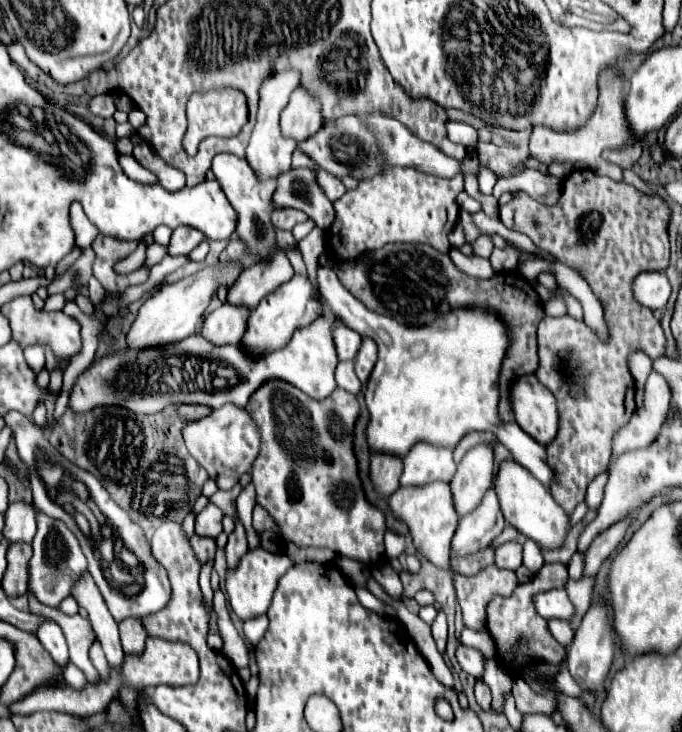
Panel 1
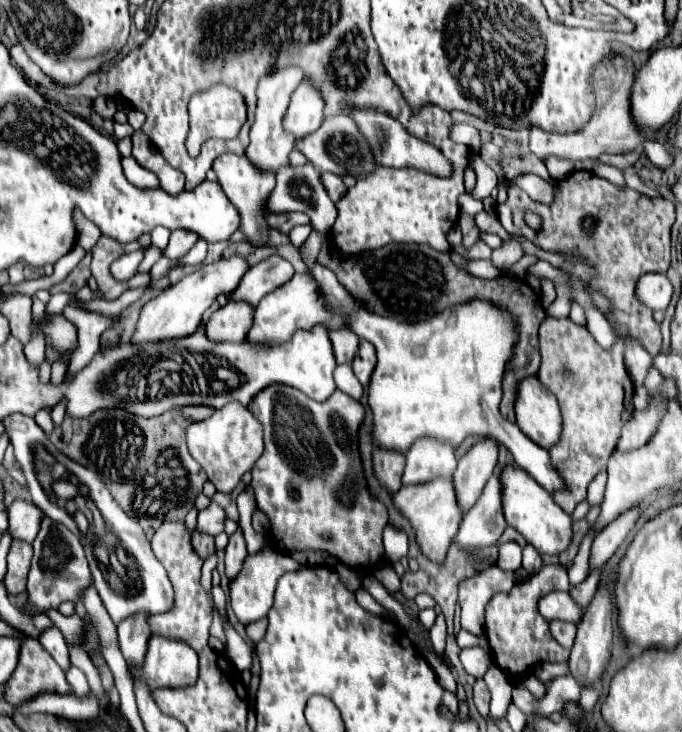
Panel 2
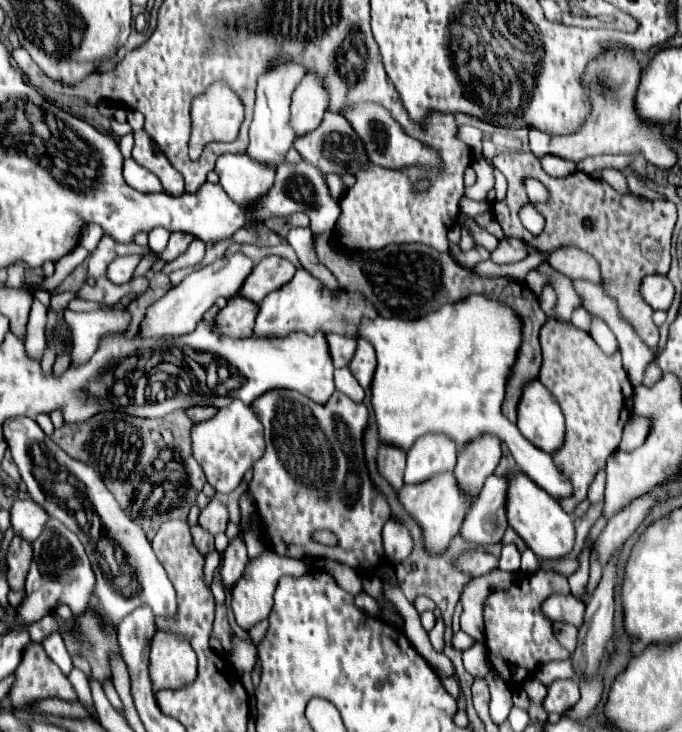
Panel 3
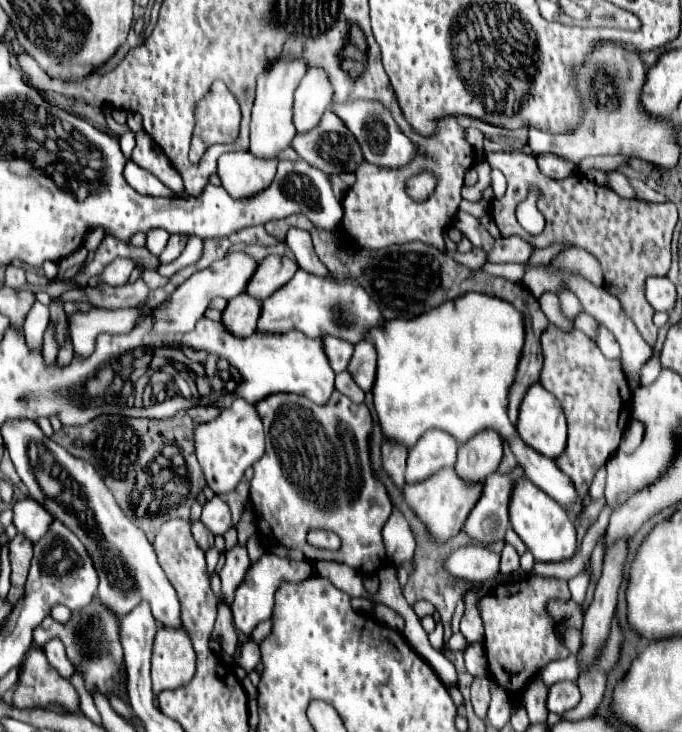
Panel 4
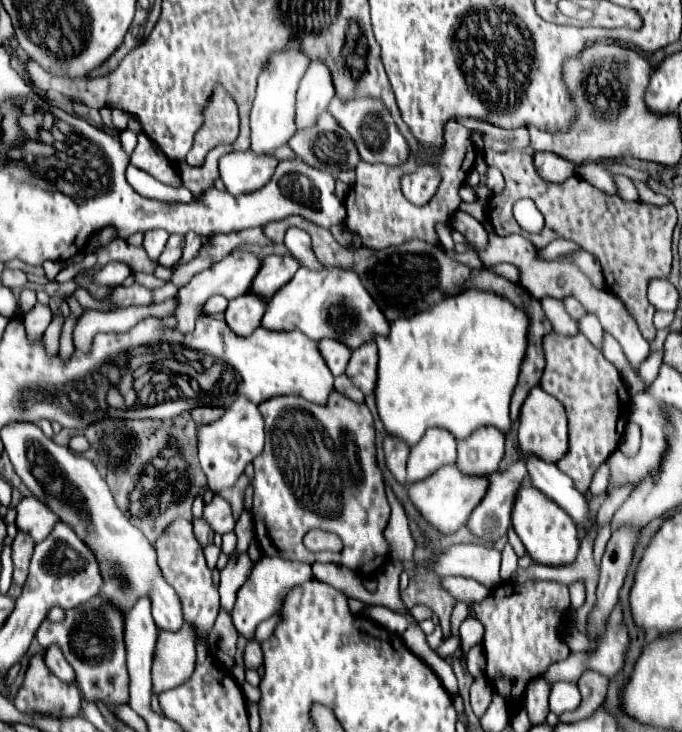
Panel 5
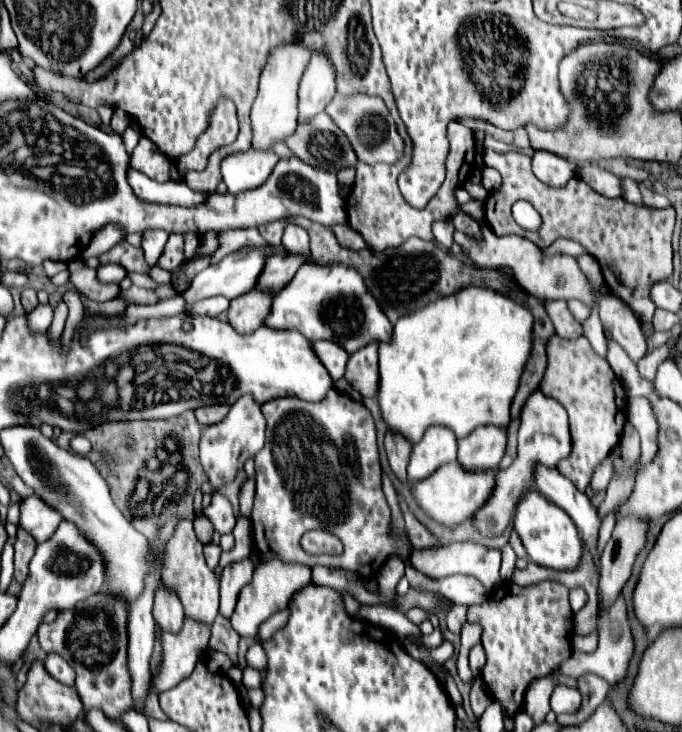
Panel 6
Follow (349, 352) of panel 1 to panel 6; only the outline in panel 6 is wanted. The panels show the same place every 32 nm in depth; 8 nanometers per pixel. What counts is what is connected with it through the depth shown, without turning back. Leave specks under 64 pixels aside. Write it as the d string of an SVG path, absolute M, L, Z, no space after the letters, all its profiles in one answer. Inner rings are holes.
M318 340L318 342L310 342L312 350L316 352L318 360L324 364L324 368L328 370L328 374L338 380L344 376L344 368L348 362L348 354L334 342L328 340Z

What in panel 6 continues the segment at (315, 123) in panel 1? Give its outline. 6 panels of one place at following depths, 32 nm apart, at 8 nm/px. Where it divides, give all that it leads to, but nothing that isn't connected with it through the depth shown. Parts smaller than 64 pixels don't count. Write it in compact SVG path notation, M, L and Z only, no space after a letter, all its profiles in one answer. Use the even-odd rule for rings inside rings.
M314 52L300 80L300 116L298 122L308 122L314 114L324 112L336 94L336 68L328 52Z

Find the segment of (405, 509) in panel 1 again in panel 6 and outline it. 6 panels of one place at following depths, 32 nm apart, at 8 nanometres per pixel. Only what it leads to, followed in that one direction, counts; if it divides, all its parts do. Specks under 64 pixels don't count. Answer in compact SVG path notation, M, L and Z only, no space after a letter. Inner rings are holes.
M452 460L450 464L442 464L432 476L416 482L414 496L428 516L446 526L454 526L468 520L488 502L488 496L492 494L492 488L496 484L496 472L498 470L468 470L458 464L458 460Z

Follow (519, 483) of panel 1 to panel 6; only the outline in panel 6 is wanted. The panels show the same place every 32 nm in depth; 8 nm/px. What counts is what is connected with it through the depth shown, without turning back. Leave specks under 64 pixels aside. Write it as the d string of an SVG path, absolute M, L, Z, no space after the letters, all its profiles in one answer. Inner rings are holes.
M524 492L526 496L520 498L516 506L516 522L514 530L522 538L522 544L532 562L552 570L574 570L580 566L582 560L582 540L570 516L558 508L556 504L548 502L540 492Z

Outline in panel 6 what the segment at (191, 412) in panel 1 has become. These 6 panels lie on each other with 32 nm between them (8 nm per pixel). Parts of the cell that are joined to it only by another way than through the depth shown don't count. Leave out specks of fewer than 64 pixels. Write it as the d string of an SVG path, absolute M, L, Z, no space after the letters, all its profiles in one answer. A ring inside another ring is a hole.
M204 406L196 410L196 418L204 426L218 424L226 414L228 414L228 406Z

